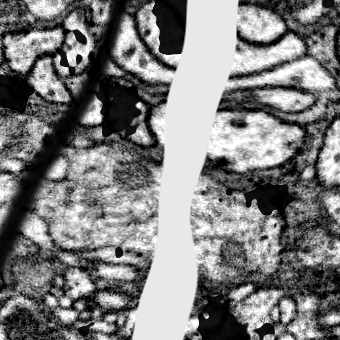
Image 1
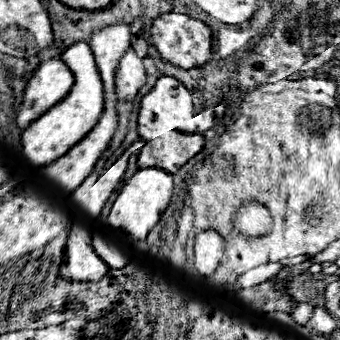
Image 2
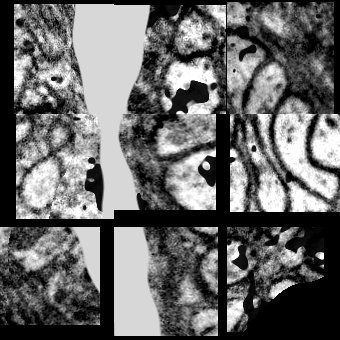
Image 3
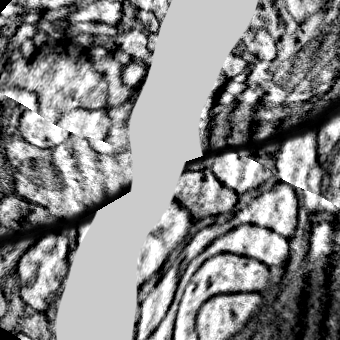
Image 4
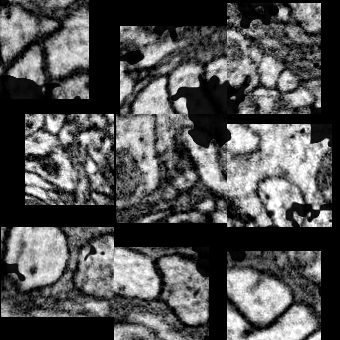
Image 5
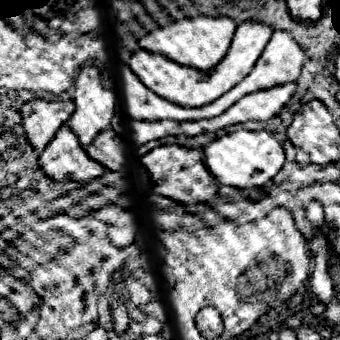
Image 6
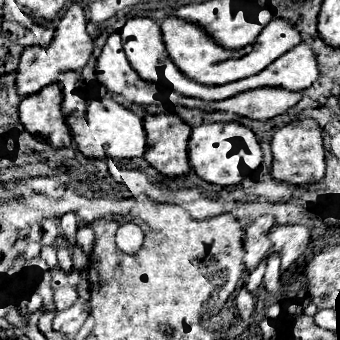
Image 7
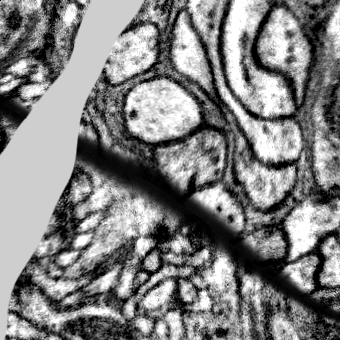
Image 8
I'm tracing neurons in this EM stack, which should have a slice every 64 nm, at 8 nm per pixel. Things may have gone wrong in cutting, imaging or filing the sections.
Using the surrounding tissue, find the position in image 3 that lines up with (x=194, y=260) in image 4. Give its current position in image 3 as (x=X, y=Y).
(x=268, y=152)

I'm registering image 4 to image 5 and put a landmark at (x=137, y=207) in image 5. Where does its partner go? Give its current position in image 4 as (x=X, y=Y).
(x=4, y=169)

